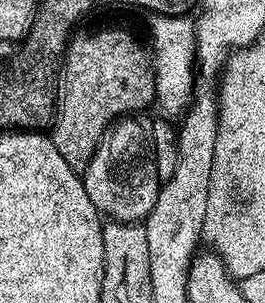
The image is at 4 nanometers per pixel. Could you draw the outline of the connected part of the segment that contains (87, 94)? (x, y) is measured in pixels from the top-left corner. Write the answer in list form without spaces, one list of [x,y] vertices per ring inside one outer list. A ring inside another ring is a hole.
[[[95,30],[92,34],[85,34],[81,38],[79,36],[72,37],[68,43],[67,51],[63,56],[63,65],[59,70],[59,80],[55,87],[55,121],[49,127],[49,137],[57,148],[57,152],[61,152],[61,156],[65,159],[65,164],[69,164],[69,168],[73,168],[76,172],[82,172],[87,169],[89,160],[93,156],[93,152],[98,148],[99,141],[101,141],[103,135],[107,133],[112,123],[124,117],[123,110],[139,110],[142,106],[152,105],[153,62],[148,51],[144,47],[143,50],[139,47],[138,40],[127,30]]]

